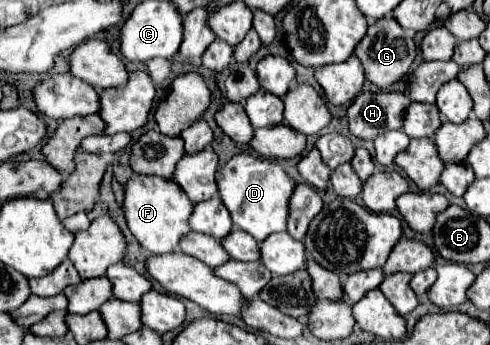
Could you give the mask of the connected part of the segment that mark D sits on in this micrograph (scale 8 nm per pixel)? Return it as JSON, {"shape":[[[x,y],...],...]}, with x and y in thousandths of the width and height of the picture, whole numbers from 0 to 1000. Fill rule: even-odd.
{"shape":[[[508,443],[476,449],[463,478],[443,507],[447,565],[467,606],[476,646],[512,675],[529,704],[541,699],[553,675],[586,664],[590,629],[590,577],[602,554],[602,525],[586,507],[586,496],[549,461],[520,455]]]}

